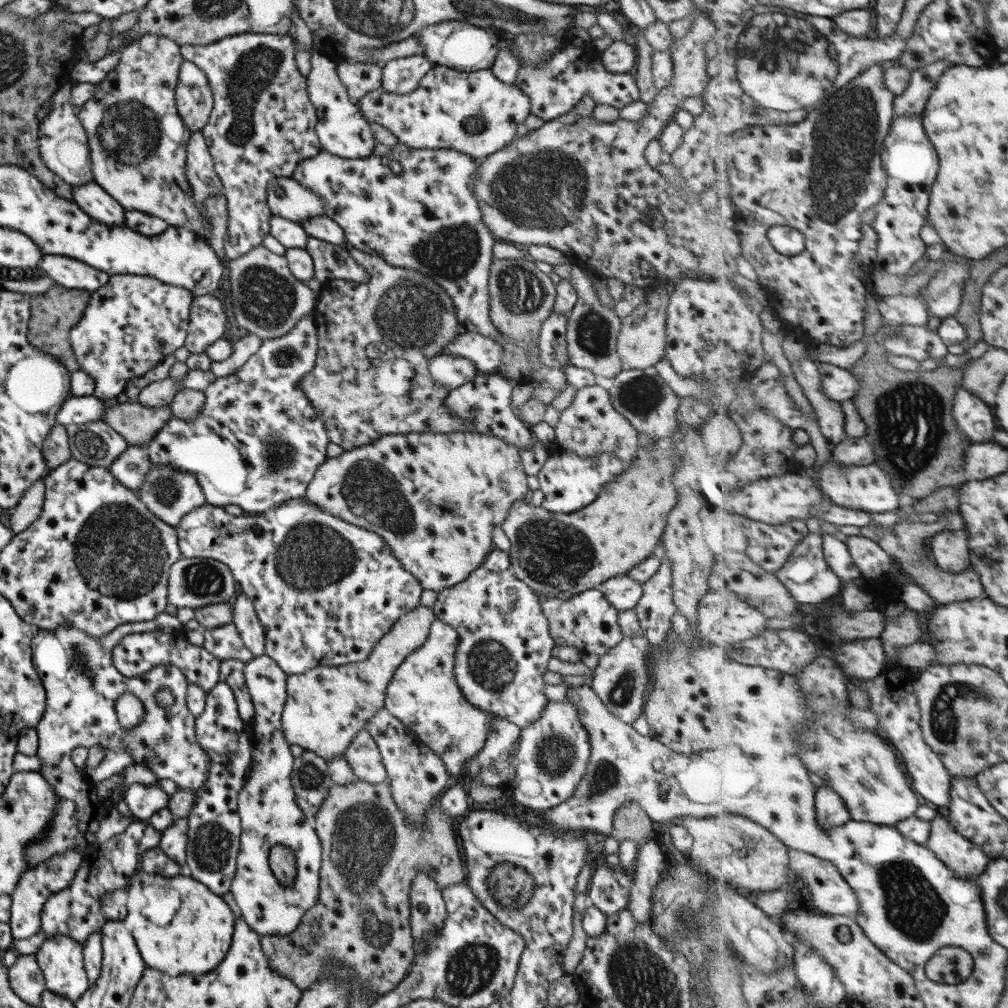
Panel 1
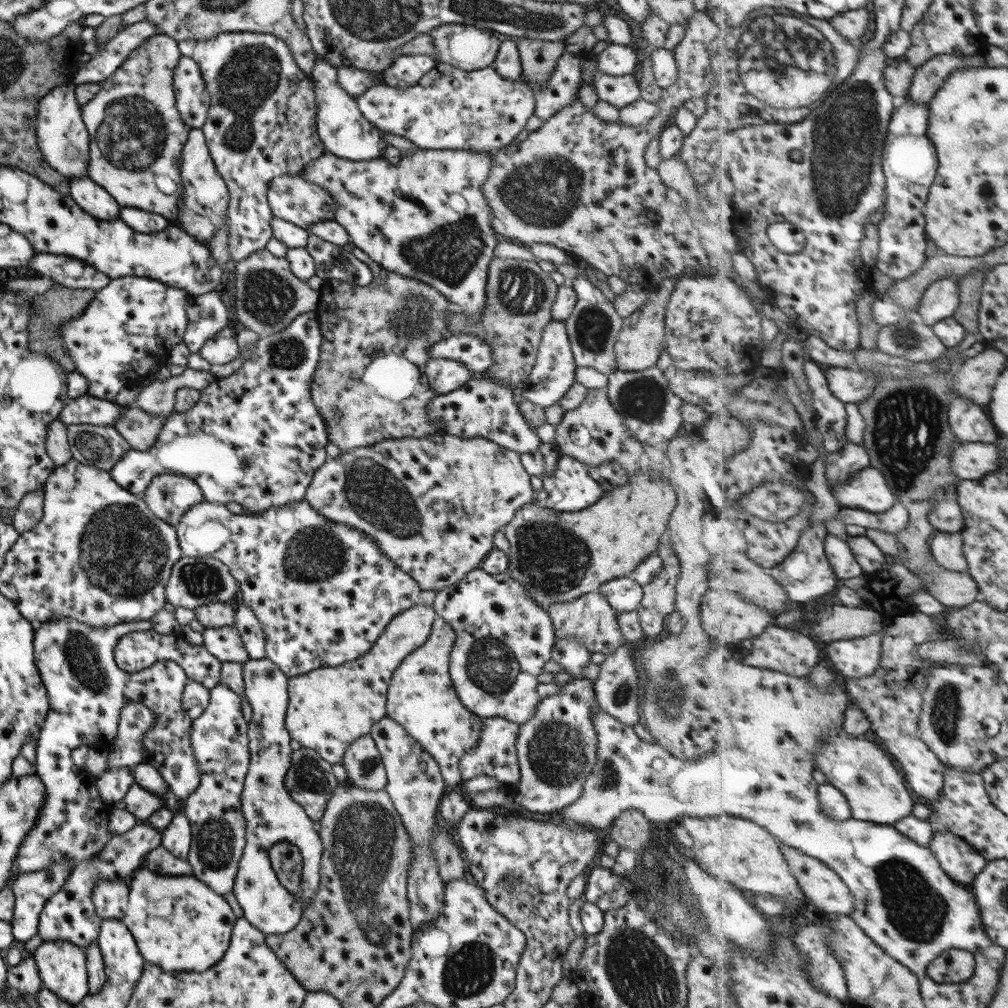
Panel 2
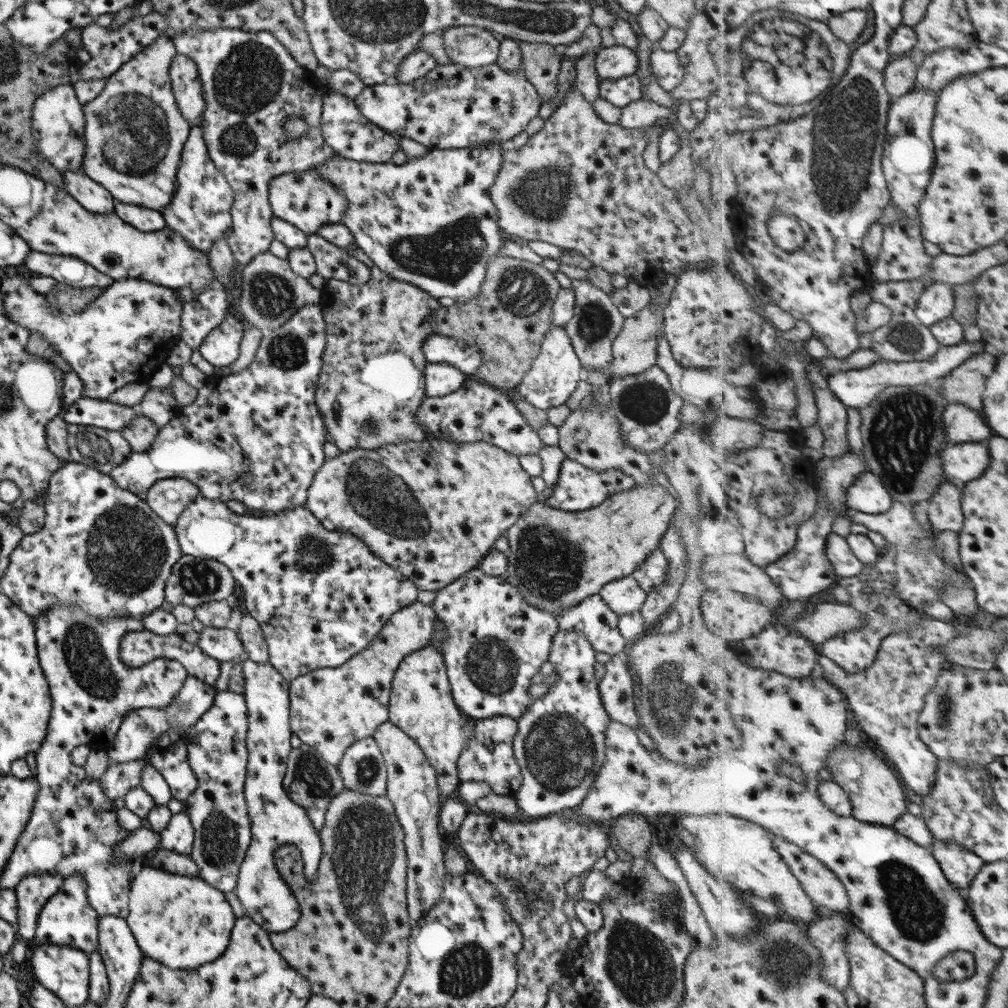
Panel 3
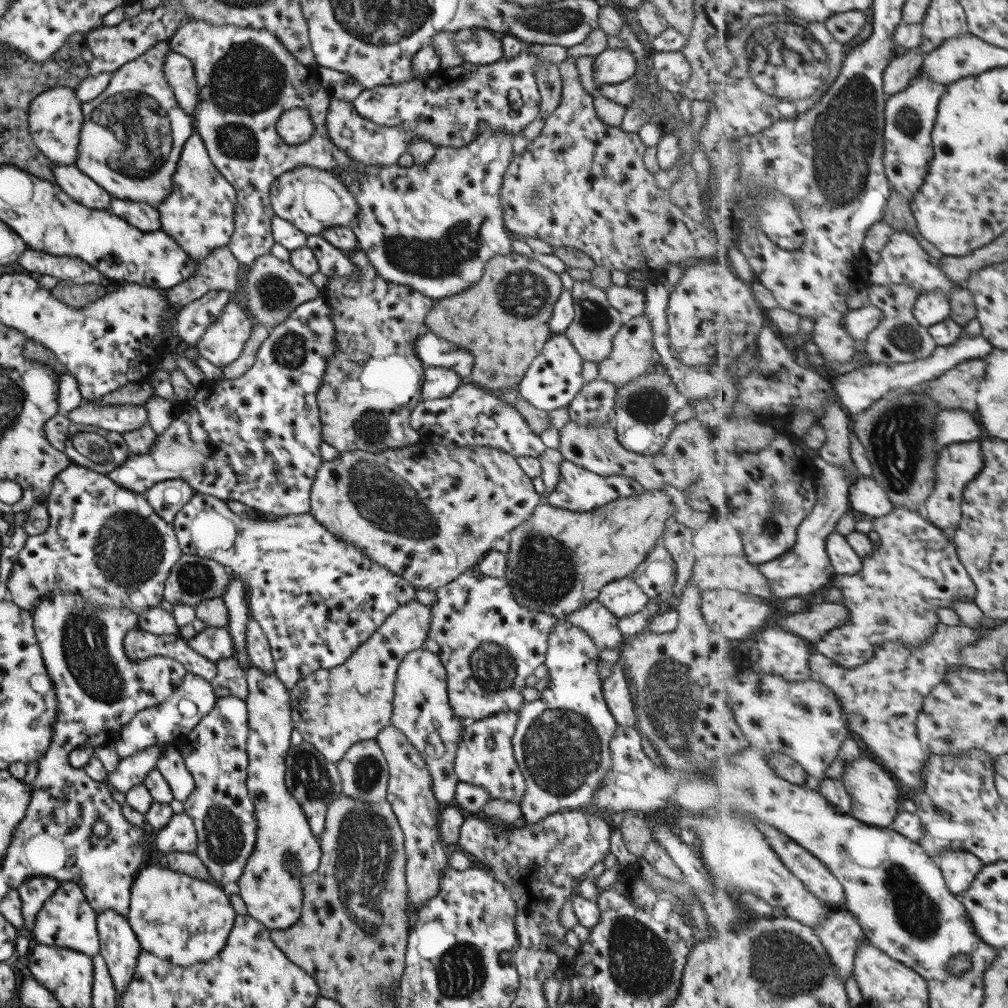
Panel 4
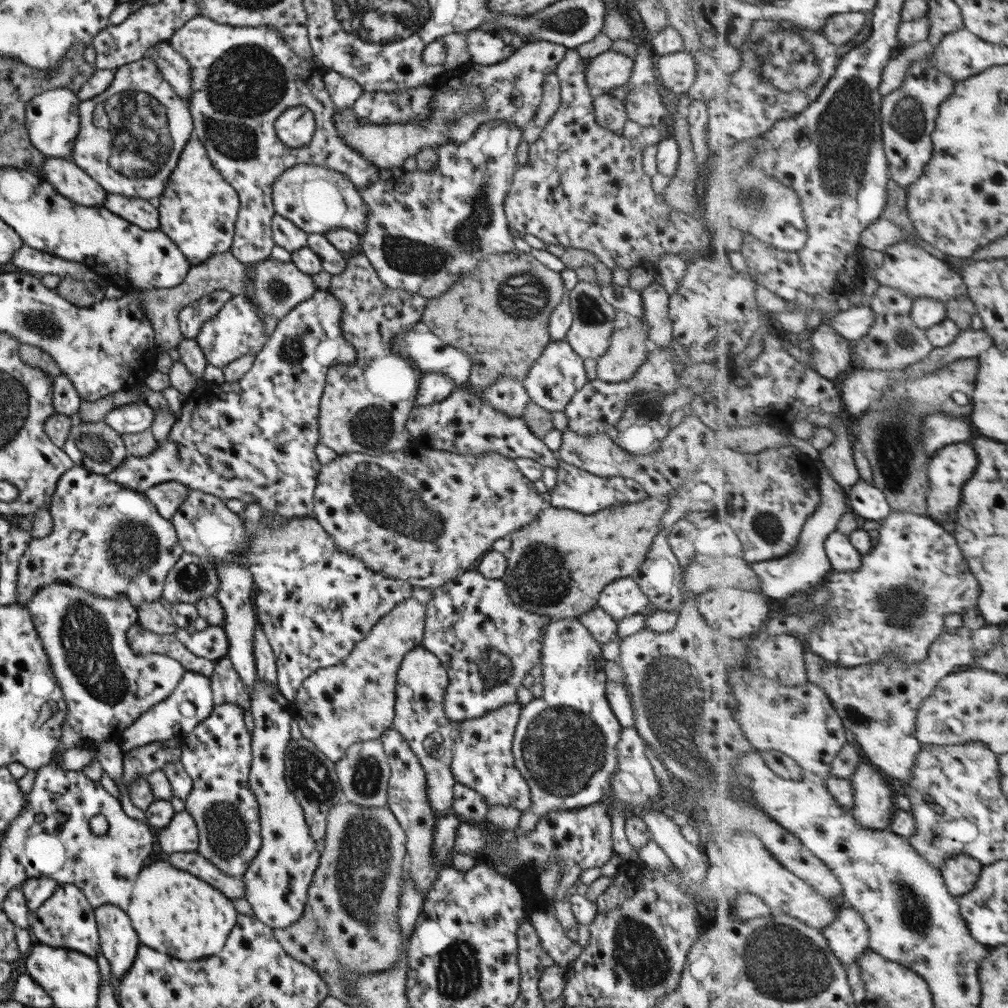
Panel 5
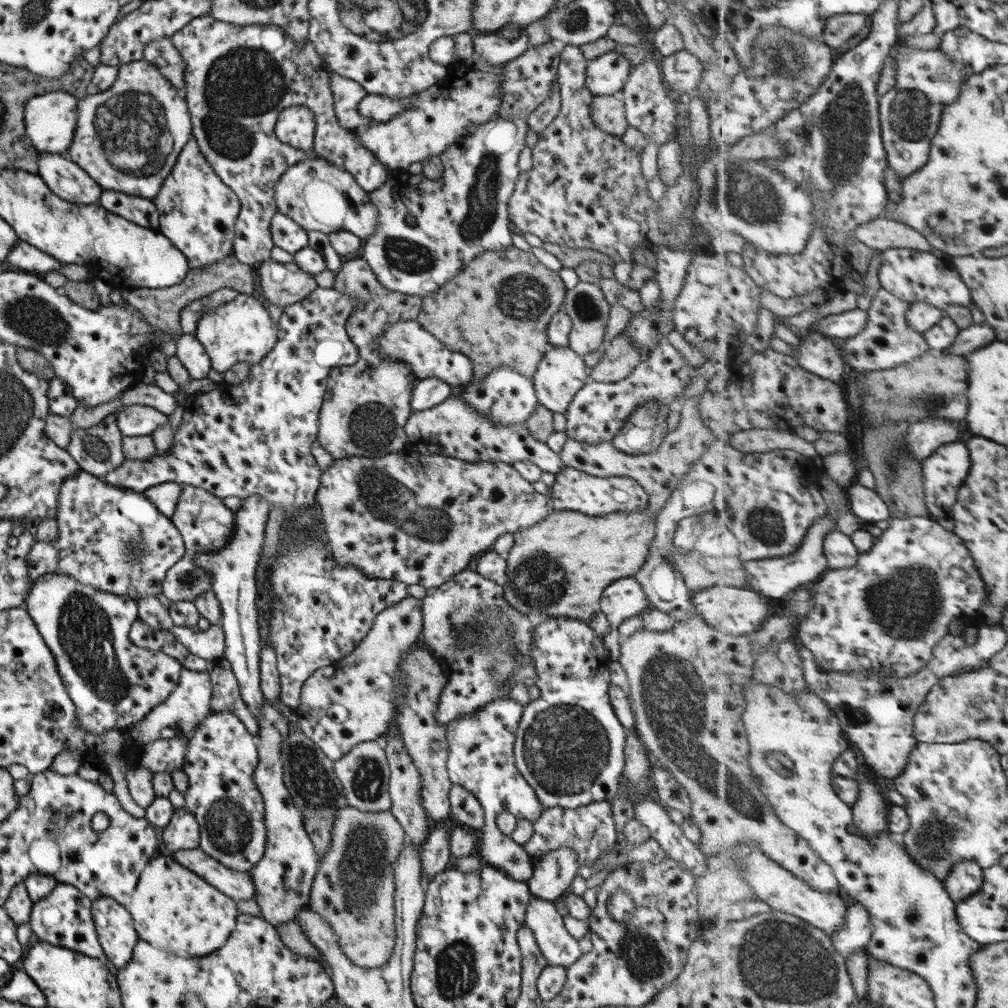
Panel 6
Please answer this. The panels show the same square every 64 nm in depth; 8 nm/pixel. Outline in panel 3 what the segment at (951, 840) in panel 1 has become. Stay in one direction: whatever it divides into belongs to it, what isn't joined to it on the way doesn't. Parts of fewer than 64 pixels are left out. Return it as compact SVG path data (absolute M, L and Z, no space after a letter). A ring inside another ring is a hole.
M957 842L933 843L932 852L940 861L947 880L953 884L953 888L967 890L976 879L979 871L986 865L985 860L969 848L957 844Z

